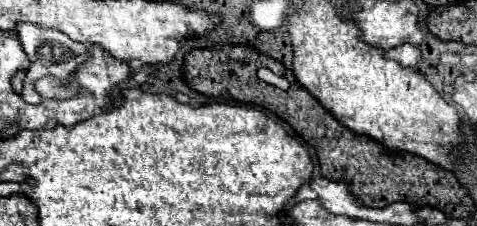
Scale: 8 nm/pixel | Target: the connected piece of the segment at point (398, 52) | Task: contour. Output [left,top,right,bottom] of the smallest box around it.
[385,44,421,68]

